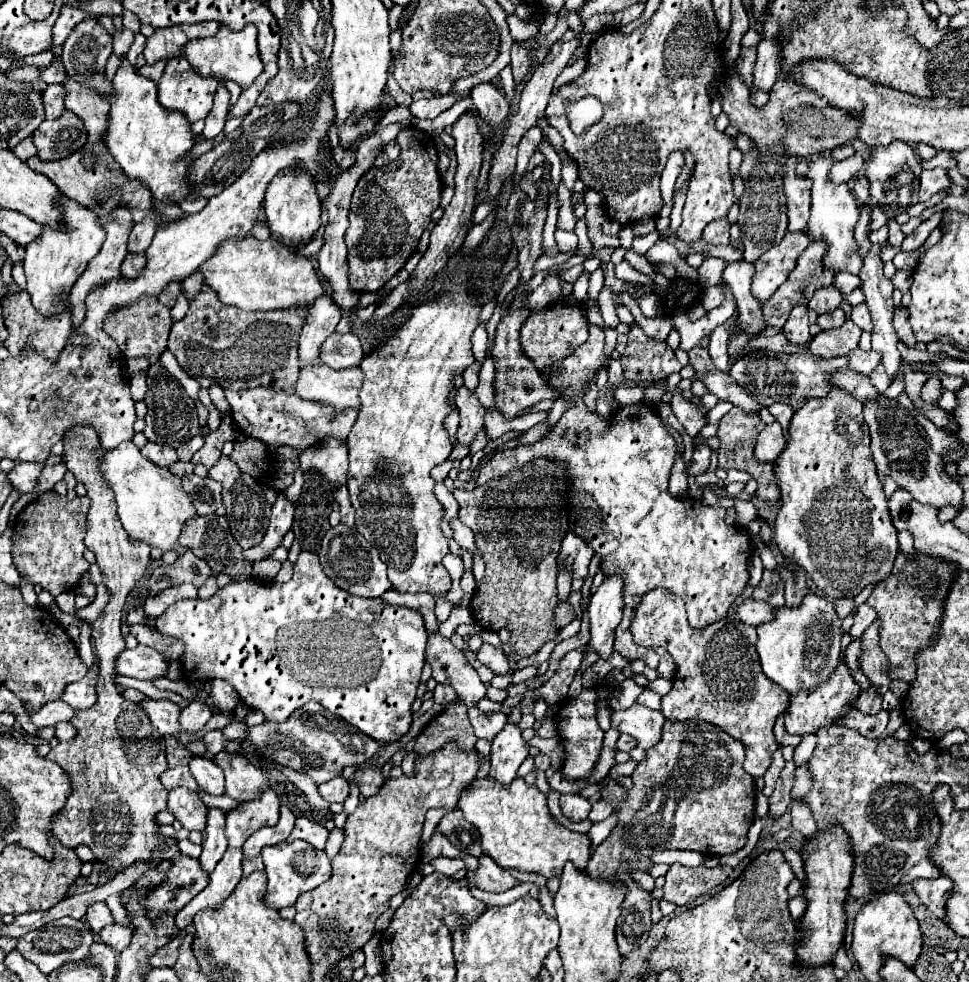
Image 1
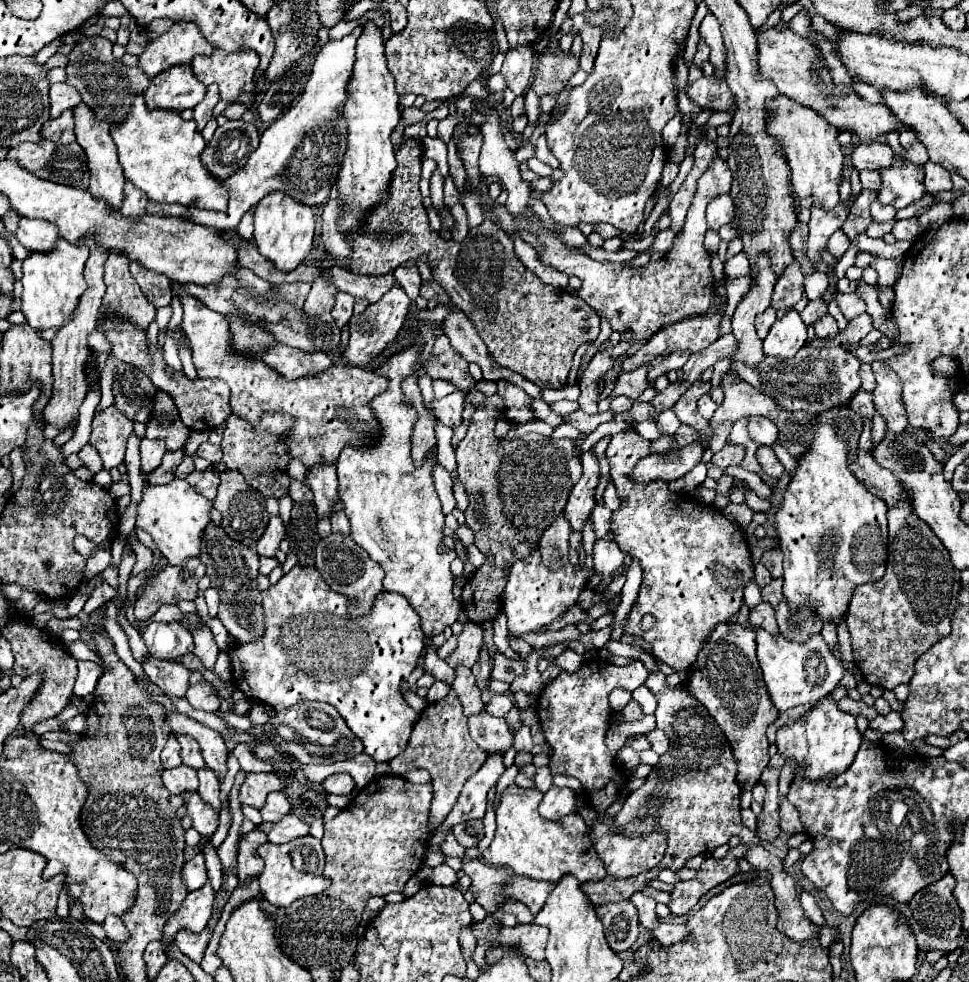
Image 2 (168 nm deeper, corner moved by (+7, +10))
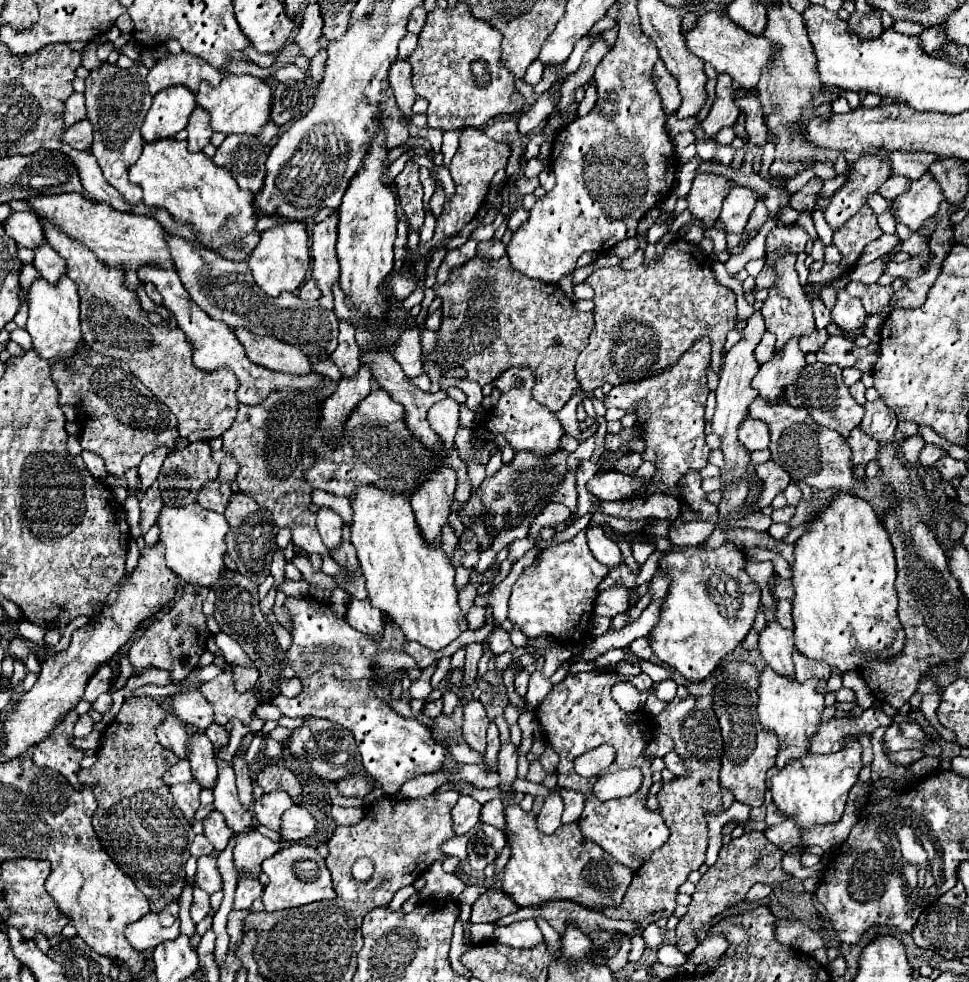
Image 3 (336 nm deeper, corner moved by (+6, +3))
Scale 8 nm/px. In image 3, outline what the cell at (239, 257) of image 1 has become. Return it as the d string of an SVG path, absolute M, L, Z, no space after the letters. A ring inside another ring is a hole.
M54 194L48 198L34 196L30 198L30 204L38 216L46 218L52 224L58 224L64 234L88 246L98 256L98 260L108 266L122 268L124 272L128 268L136 270L140 268L140 264L160 264L162 268L174 268L164 240L166 232L150 216L116 212L114 208L108 208L108 204L104 202L94 204L82 198L82 194Z

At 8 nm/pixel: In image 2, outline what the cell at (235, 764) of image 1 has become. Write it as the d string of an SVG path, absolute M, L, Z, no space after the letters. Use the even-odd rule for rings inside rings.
M245 773L245 781L239 787L239 801L259 809L263 807L267 793L281 789L283 783L275 773Z

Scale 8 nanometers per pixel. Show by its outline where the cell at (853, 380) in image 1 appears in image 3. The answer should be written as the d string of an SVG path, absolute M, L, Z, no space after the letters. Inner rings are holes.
M860 428L852 432L852 436L848 438L848 446L852 450L852 466L866 466L878 454L878 444L870 436L862 434Z

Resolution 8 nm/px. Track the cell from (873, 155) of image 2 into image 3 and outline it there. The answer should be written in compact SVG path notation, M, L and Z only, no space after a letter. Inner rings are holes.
M892 152L890 158L892 158L892 174L908 176L910 180L924 176L930 164L938 160L936 154L928 152Z

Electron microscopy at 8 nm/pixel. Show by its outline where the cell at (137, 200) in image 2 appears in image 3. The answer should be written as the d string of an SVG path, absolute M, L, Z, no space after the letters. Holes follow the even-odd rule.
M139 56L139 64L134 64L128 70L104 62L100 70L90 72L90 76L86 78L86 110L88 110L86 118L94 126L94 144L90 152L94 154L98 166L102 168L104 178L130 204L138 204L142 200L142 188L128 180L128 168L140 158L140 152L144 148L140 126L152 104L146 76L148 76L148 68L144 66Z

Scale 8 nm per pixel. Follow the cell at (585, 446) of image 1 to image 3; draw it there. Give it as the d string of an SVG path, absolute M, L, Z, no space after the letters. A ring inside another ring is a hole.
M726 542L714 550L706 550L700 546L680 548L678 552L666 554L660 562L660 568L668 570L674 580L666 594L662 618L658 626L650 632L652 650L662 662L678 670L684 678L692 682L702 682L704 678L708 678L708 674L718 668L726 654L732 654L736 646L744 642L746 634L754 624L756 610L760 608L760 586L746 574L744 554L732 542Z

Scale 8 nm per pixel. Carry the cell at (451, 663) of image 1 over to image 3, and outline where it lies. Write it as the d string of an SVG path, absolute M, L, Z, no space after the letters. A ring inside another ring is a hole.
M470 700L464 706L464 722L462 722L462 736L466 744L484 754L486 752L486 730L488 730L488 716L480 700Z

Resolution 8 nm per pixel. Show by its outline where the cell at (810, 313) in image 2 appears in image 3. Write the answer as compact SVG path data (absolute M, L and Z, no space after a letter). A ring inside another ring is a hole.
M814 330L812 336L804 336L804 340L800 340L800 350L802 350L804 354L818 352L818 350L826 344L828 338L830 338L830 336L828 336L826 330Z

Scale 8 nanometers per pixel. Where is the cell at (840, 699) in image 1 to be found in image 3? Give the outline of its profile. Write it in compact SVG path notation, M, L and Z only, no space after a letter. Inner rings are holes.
M848 740L848 748L838 754L816 756L808 754L804 760L794 760L788 768L778 770L770 780L772 800L780 814L794 818L798 828L810 828L816 824L832 824L840 820L850 788L856 784L860 774L860 742Z

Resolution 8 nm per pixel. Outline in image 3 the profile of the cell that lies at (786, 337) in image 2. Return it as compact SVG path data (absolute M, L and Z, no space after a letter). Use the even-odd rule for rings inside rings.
M790 340L782 352L776 352L770 364L758 370L756 378L752 380L752 388L762 396L768 404L776 404L782 400L786 386L794 384L804 370L806 360L798 348L798 340Z

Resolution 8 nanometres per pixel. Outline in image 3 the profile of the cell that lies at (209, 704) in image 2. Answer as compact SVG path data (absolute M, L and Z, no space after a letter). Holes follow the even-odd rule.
M230 670L222 672L220 676L216 676L210 682L204 682L200 686L200 692L212 704L214 720L220 726L226 726L234 718L242 720L244 724L250 724L252 712L258 706L254 694L250 690L248 692L236 690Z

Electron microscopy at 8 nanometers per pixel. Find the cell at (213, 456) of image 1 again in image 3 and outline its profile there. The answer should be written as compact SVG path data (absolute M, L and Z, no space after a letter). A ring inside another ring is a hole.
M224 450L214 452L212 458L216 458L220 462L220 476L218 476L218 480L220 482L234 482L236 476L238 476L238 464L236 464L236 460L228 452L224 452Z

